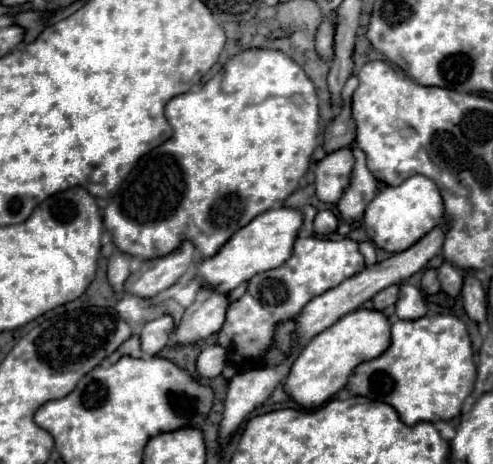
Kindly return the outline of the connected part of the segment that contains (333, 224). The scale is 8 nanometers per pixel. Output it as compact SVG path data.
M320 210L314 218L314 232L318 236L328 236L332 232L336 232L338 228L338 218L334 216L334 212L330 210Z

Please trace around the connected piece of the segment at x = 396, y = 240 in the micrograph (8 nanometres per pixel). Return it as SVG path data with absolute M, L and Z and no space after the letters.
M410 176L400 186L386 186L366 206L364 230L386 252L402 252L444 220L444 204L438 186L426 176Z

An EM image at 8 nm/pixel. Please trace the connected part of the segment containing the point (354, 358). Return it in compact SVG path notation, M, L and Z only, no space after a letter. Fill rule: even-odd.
M356 310L342 316L334 326L310 340L294 360L284 382L284 392L302 408L316 410L330 400L348 382L352 370L364 362L380 356L390 346L390 322L378 310Z

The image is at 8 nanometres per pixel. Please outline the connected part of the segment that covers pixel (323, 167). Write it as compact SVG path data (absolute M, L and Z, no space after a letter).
M350 148L336 150L328 154L324 160L316 164L316 196L320 202L336 204L346 190L346 184L350 182L350 172L354 166L354 156Z

